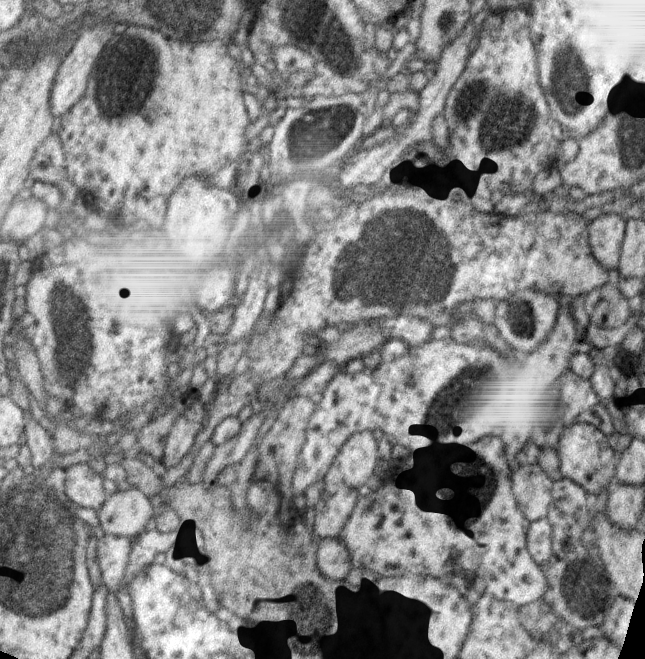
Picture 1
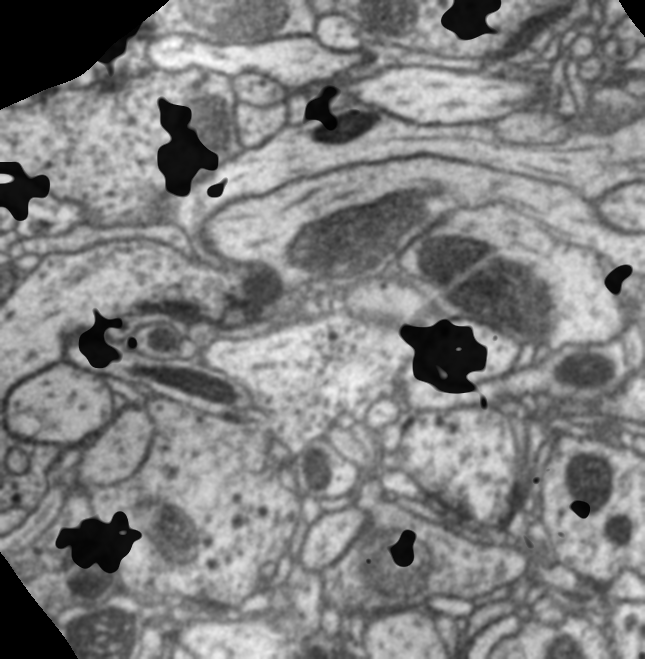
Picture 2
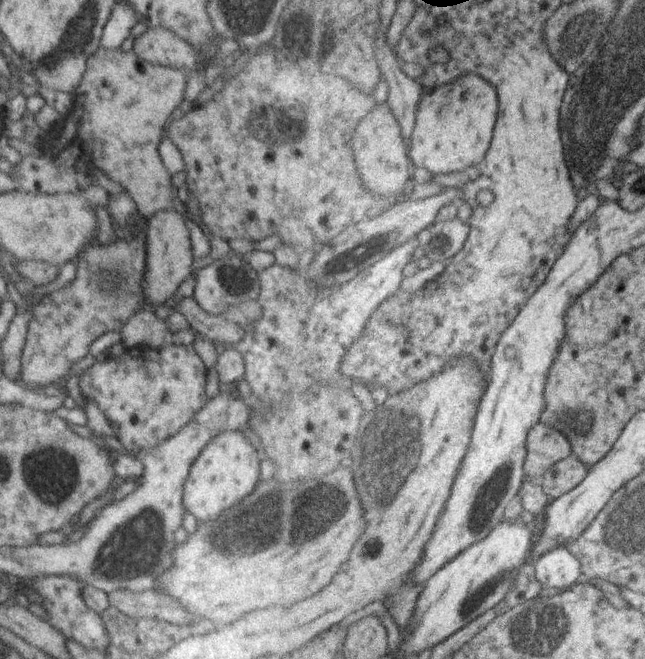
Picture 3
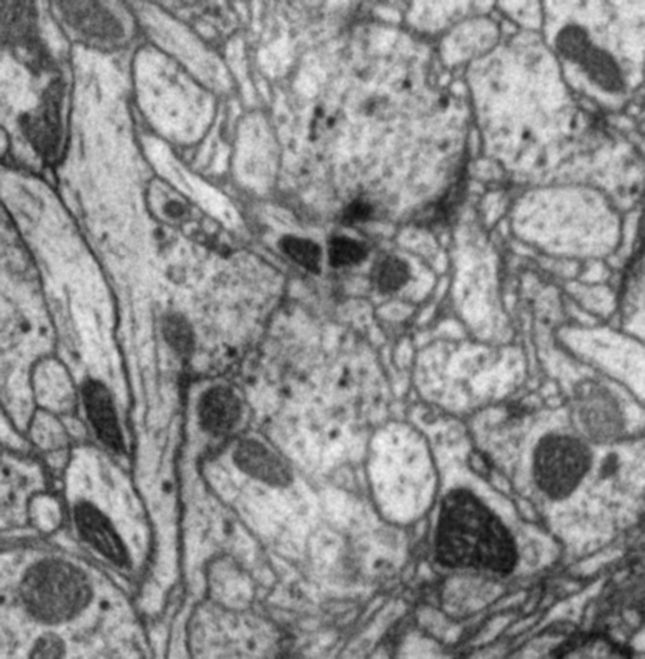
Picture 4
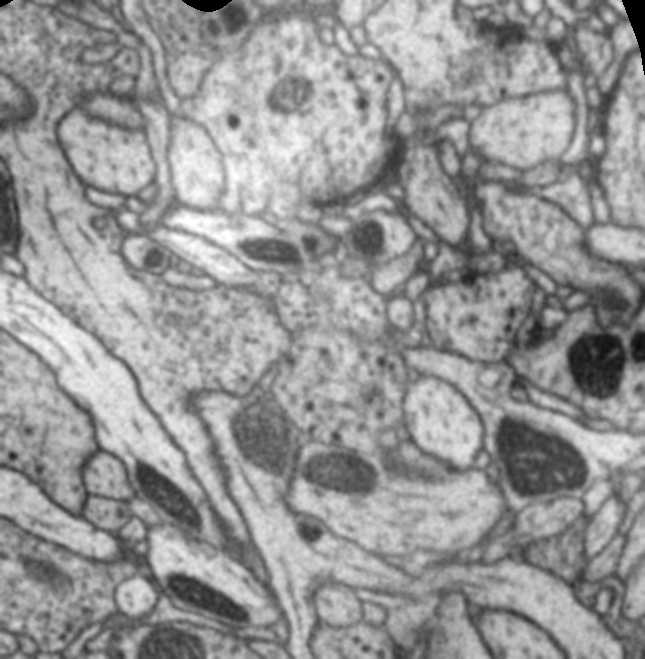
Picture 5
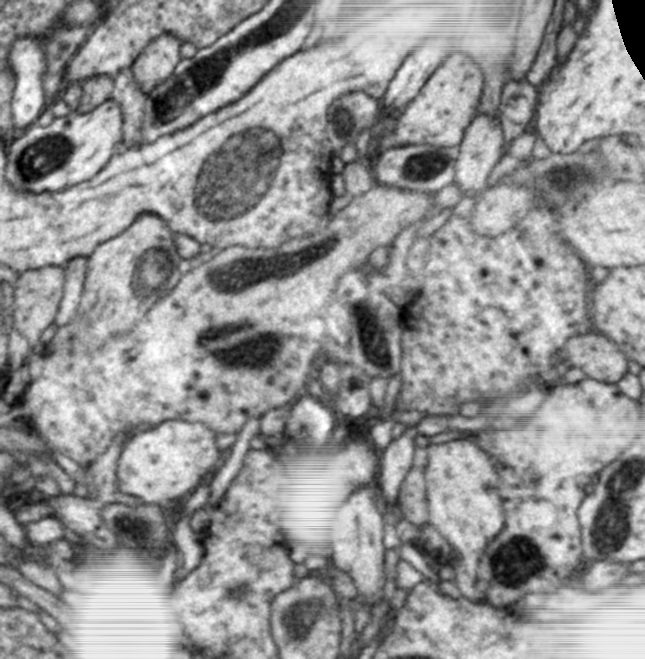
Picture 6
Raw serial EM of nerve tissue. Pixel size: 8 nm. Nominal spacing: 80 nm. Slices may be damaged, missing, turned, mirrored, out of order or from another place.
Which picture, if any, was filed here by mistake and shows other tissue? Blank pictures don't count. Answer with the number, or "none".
1

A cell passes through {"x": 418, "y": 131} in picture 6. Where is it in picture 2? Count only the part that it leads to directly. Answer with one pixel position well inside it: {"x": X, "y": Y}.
{"x": 62, "y": 403}

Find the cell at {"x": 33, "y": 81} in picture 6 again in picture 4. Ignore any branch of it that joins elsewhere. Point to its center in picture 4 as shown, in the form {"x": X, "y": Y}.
{"x": 45, "y": 513}

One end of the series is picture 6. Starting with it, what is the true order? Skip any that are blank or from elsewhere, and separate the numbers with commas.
6, 4, 5, 3, 2

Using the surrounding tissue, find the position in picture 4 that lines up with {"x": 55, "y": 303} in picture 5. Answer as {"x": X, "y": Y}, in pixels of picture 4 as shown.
{"x": 74, "y": 216}

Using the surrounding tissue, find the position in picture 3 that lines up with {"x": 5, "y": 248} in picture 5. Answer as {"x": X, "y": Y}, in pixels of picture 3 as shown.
{"x": 585, "y": 192}

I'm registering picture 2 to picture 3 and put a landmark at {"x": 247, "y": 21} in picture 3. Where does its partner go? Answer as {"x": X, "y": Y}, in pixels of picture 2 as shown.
{"x": 114, "y": 625}

